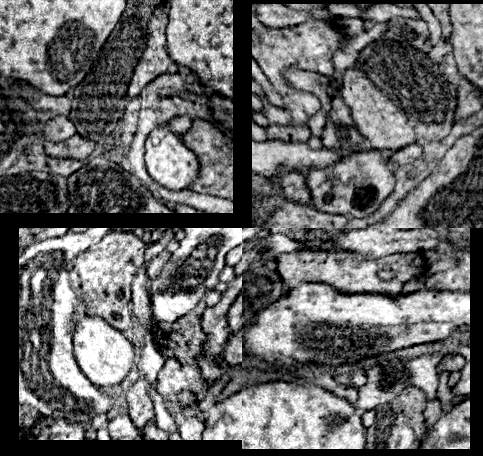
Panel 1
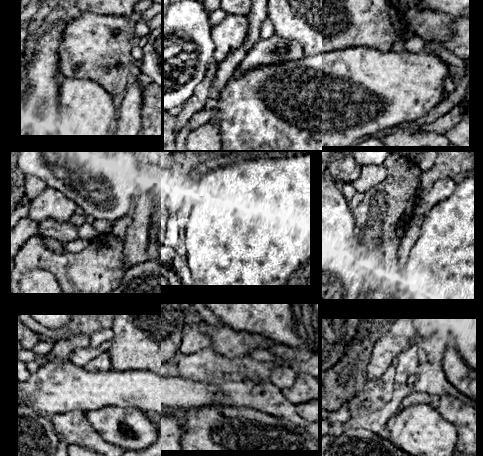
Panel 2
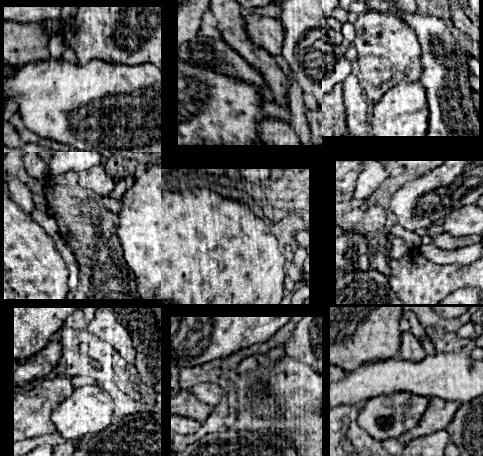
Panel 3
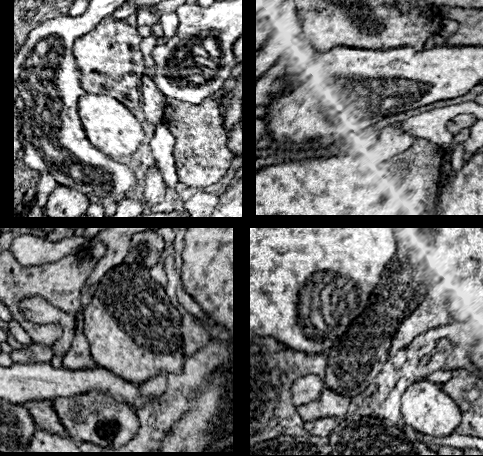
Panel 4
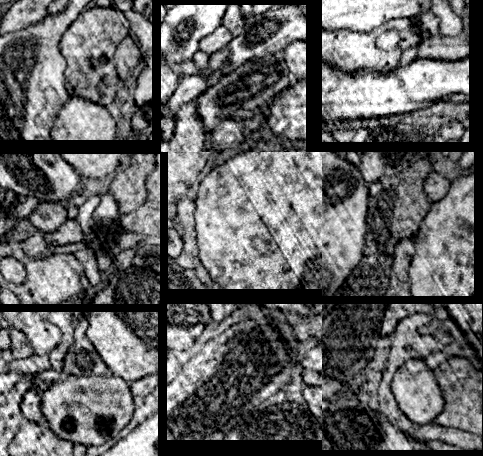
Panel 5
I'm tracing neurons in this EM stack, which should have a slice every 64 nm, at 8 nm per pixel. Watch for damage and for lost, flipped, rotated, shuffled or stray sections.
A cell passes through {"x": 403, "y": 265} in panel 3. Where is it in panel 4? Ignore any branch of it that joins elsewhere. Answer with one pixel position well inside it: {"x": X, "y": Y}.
{"x": 64, "y": 283}

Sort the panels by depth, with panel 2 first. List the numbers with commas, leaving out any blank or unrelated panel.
2, 3, 4, 1, 5

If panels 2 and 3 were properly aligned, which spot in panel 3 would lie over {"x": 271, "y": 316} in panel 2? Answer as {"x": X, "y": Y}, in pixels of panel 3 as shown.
{"x": 233, "y": 335}

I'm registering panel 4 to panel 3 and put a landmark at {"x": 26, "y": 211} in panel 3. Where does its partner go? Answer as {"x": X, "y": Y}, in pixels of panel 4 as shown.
{"x": 465, "y": 167}

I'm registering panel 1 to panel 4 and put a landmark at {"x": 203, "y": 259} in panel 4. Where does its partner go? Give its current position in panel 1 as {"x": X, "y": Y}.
{"x": 475, "y": 44}

